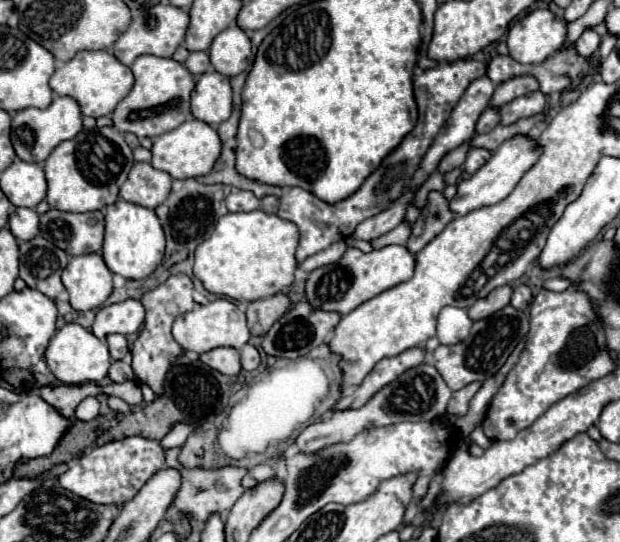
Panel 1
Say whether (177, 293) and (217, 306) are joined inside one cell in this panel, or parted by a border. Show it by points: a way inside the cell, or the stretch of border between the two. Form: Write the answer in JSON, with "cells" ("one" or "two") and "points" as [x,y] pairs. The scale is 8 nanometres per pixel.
{"cells":"two","points":[[183,351],[183,348],[173,337],[172,330],[178,316],[182,316],[182,314],[194,309],[196,304],[193,299],[195,284]]}

